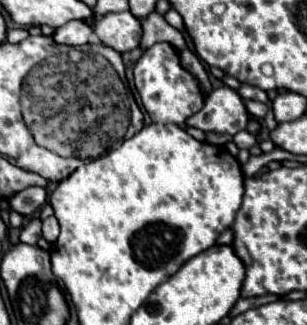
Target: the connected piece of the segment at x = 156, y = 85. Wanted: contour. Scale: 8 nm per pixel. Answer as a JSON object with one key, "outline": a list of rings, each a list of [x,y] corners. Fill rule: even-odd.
{"outline":[[[155,43],[141,55],[141,59],[135,63],[135,87],[141,95],[145,111],[155,123],[171,121],[183,127],[185,121],[197,111],[201,111],[205,103],[199,81],[179,65],[177,51],[169,43]]]}

